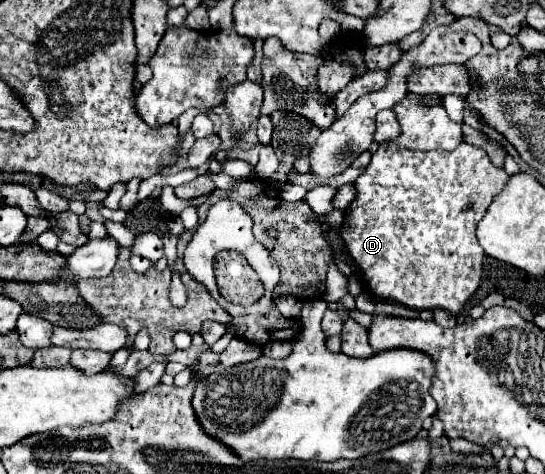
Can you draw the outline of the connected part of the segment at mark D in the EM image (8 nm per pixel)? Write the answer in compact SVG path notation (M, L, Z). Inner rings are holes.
M461 143L457 147L457 151L411 151L411 149L395 147L395 145L379 145L379 149L371 157L371 163L367 165L367 169L355 181L357 197L347 207L345 223L343 223L343 229L341 229L341 237L343 237L345 245L347 245L347 251L357 261L357 265L363 269L367 285L371 287L371 293L377 295L377 299L395 299L395 301L411 307L411 309L447 309L449 313L459 315L465 301L477 291L477 287L481 283L481 273L483 273L483 255L485 253L481 251L481 245L477 243L475 227L481 221L481 215L485 215L485 211L487 211L489 203L493 201L493 197L505 185L507 177L509 175L505 173L505 169L497 169L489 161L485 149L481 149L477 145L469 145L469 143Z

